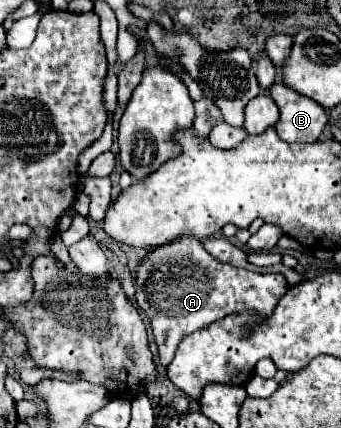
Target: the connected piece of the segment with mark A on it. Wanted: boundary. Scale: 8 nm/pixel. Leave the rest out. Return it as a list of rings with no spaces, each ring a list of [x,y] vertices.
[[[183,236],[145,256],[137,268],[135,288],[137,302],[151,322],[159,360],[163,366],[169,366],[179,338],[187,332],[209,326],[227,314],[255,312],[261,318],[269,318],[281,296],[287,292],[287,282],[281,274],[257,274],[223,264],[215,260],[197,238]]]

